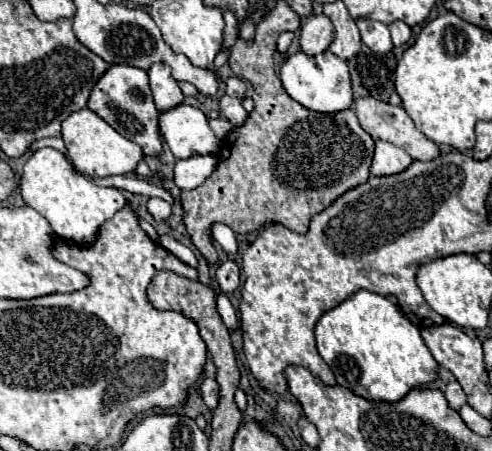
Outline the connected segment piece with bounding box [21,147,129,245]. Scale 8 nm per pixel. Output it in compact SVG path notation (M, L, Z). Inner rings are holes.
M49 147L35 151L25 163L21 175L21 195L29 207L39 211L49 221L57 237L77 245L95 243L101 225L129 203L119 189L99 187L87 181L67 163L59 151Z

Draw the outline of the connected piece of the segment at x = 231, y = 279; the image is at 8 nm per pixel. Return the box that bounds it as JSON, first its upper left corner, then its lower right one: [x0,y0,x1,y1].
[217,265,239,293]

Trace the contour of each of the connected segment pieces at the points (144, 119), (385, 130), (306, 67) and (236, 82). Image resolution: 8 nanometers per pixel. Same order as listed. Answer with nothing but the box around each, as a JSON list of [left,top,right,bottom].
[[87,65,161,155],[353,97,439,161],[281,51,353,113],[227,77,247,99]]

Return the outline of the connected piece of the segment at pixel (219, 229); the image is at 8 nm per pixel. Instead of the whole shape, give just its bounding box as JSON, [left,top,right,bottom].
[211,223,239,255]

